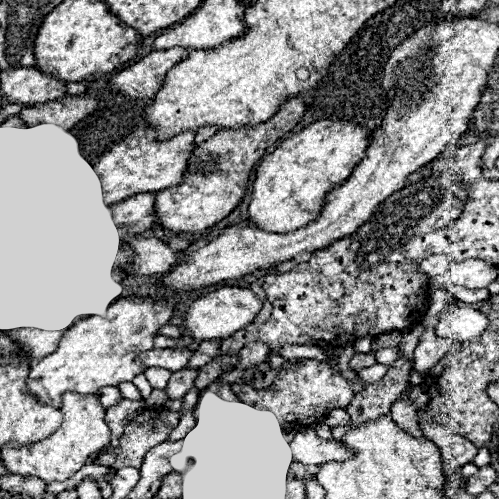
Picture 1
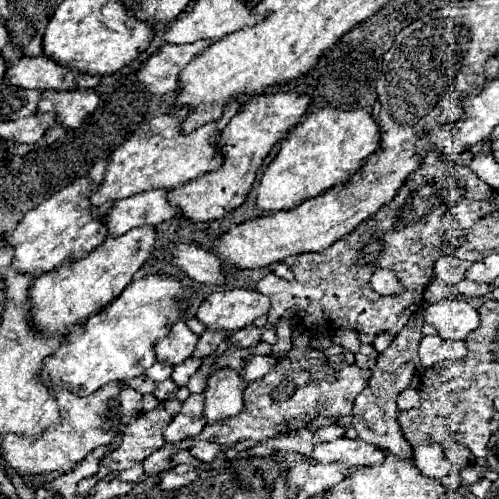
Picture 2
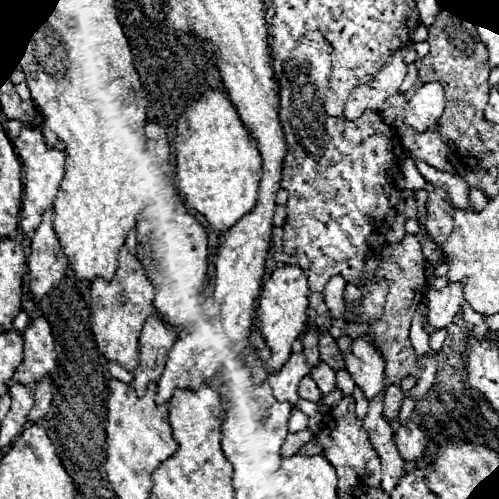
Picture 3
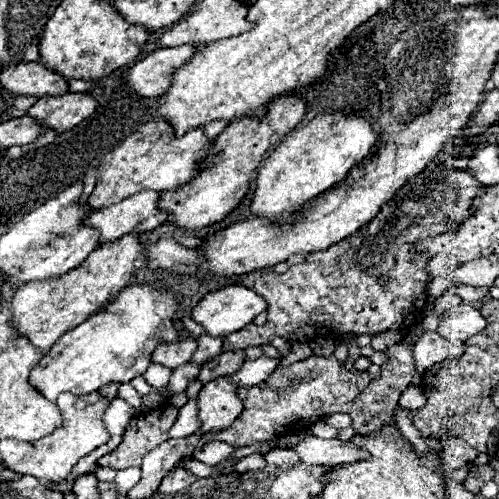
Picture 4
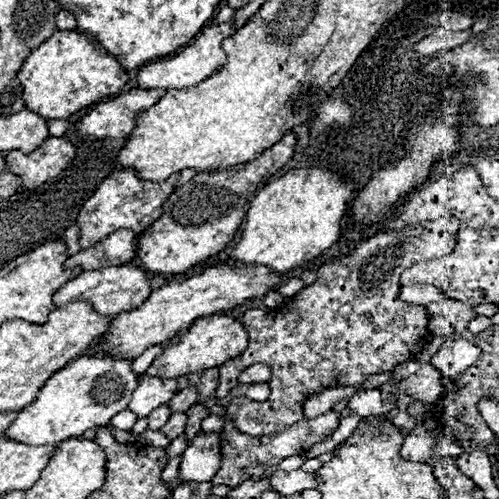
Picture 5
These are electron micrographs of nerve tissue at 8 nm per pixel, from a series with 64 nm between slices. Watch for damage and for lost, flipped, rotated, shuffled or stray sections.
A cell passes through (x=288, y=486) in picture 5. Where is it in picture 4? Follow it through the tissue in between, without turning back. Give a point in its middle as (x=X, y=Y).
(x=314, y=451)

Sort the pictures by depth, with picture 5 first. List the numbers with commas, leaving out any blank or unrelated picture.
5, 3, 1, 4, 2

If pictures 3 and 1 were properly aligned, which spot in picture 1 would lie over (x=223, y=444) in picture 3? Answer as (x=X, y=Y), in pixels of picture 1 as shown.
(x=75, y=327)

